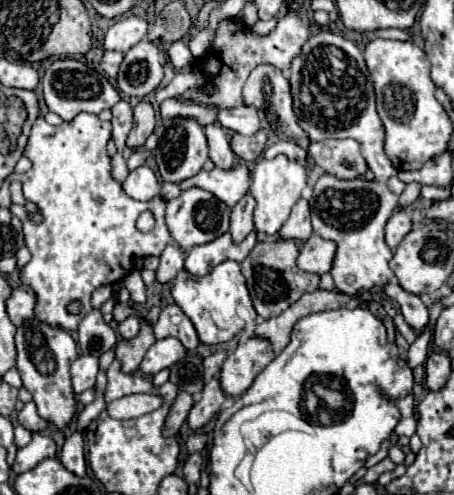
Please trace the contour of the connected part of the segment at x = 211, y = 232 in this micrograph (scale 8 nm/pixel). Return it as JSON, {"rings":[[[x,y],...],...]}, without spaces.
{"rings":[[[190,188],[190,190],[184,190],[178,198],[168,202],[166,226],[168,226],[174,242],[180,248],[190,250],[194,246],[208,244],[208,242],[212,242],[218,236],[228,232],[228,228],[230,228],[230,208],[222,200],[218,200],[214,194],[210,194],[202,188]]]}

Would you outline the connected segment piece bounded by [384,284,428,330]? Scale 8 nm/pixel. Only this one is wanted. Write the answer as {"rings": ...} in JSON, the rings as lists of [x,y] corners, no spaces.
{"rings":[[[386,284],[384,294],[388,298],[392,298],[394,302],[398,302],[400,312],[402,312],[408,326],[422,330],[428,324],[428,308],[420,300],[420,296],[406,292],[404,288],[400,288],[400,284]]]}

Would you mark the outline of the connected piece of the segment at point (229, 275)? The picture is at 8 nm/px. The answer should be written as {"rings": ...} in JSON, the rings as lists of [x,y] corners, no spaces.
{"rings":[[[226,260],[224,264],[216,266],[208,276],[202,278],[188,276],[188,272],[180,270],[176,280],[172,282],[172,298],[192,320],[202,344],[228,342],[244,330],[246,318],[256,318],[256,310],[252,306],[252,298],[246,288],[240,264],[232,260]]]}

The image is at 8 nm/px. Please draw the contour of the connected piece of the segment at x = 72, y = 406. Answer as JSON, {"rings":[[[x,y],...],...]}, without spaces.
{"rings":[[[34,318],[18,326],[16,348],[18,348],[16,368],[22,376],[24,388],[30,390],[34,396],[38,414],[44,420],[52,422],[54,428],[64,430],[70,424],[76,410],[76,398],[74,398],[72,382],[70,382],[70,364],[78,358],[78,348],[76,348],[74,338],[66,330],[48,326]]]}

